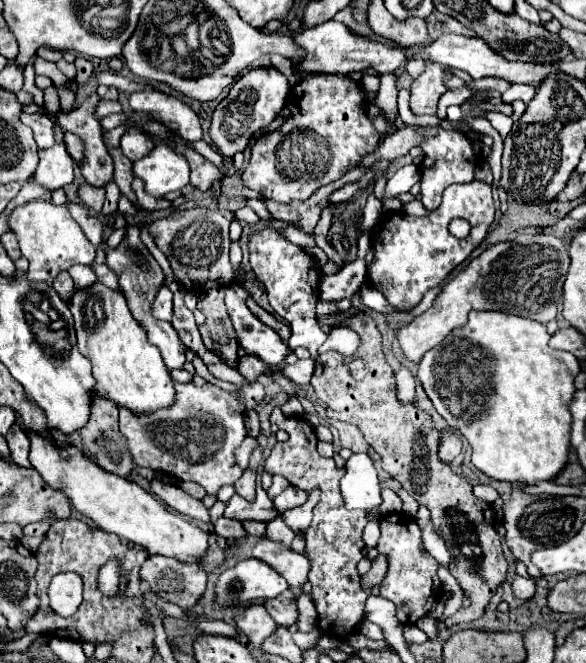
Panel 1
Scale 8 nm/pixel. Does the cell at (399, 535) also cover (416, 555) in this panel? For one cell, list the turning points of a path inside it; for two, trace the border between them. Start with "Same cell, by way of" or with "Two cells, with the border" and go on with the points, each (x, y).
Same cell, by way of (407, 546)

